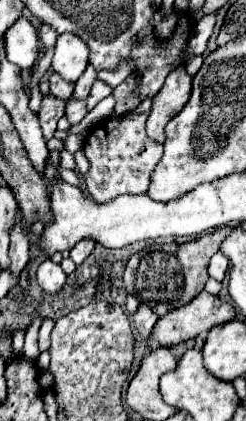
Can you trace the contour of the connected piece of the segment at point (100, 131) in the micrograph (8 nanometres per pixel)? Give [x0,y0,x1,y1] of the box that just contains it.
[84,113,164,203]

